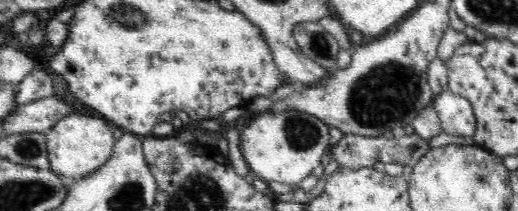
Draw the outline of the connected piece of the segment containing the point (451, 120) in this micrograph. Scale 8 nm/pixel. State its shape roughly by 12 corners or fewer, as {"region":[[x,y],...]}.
{"region":[[444,91],[432,106],[449,135],[474,137],[468,99]]}

